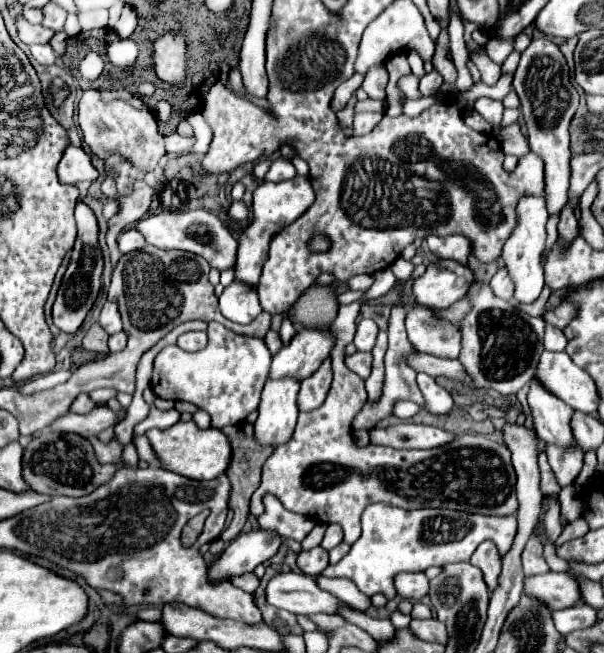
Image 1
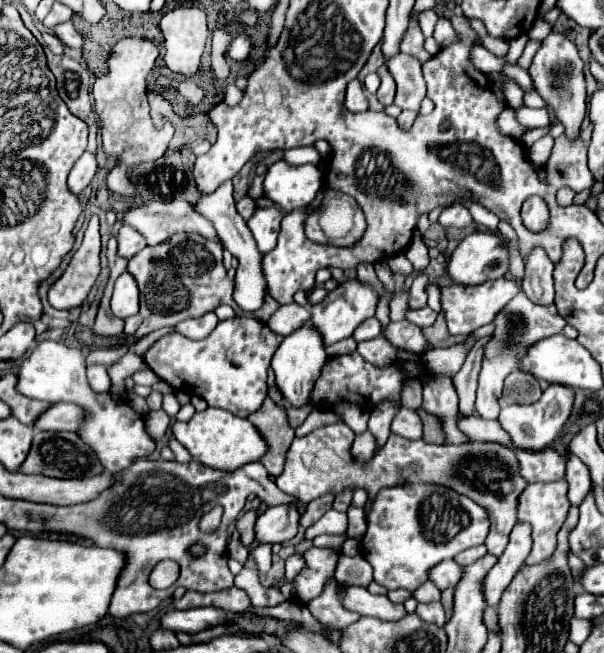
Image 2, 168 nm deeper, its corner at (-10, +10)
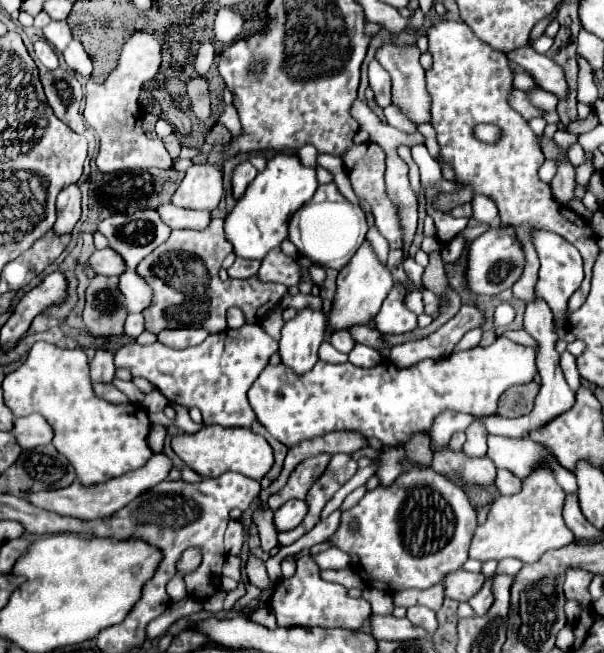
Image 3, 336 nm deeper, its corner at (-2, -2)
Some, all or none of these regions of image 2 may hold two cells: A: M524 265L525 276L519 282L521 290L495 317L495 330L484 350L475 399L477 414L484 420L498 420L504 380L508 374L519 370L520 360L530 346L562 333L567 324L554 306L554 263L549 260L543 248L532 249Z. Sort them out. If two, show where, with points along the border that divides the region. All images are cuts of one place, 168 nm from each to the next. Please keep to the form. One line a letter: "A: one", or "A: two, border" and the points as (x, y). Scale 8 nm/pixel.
A: two, border (520, 290), (534, 303), (553, 305)

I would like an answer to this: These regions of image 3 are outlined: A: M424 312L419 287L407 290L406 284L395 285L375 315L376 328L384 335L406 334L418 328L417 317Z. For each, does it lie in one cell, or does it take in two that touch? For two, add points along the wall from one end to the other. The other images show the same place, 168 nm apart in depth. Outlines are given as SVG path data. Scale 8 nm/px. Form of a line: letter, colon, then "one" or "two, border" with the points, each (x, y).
A: two, border (407, 290), (401, 300), (402, 303), (417, 315)

